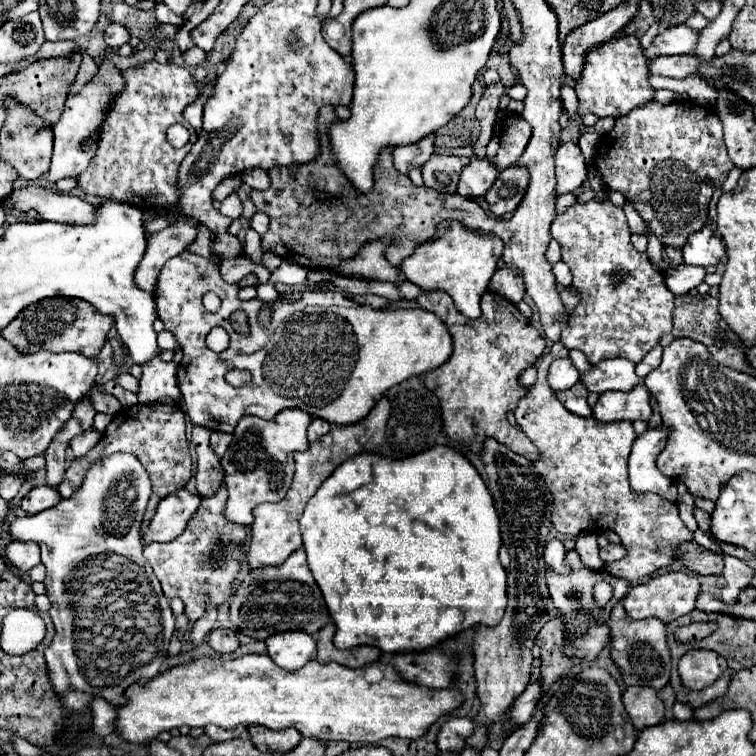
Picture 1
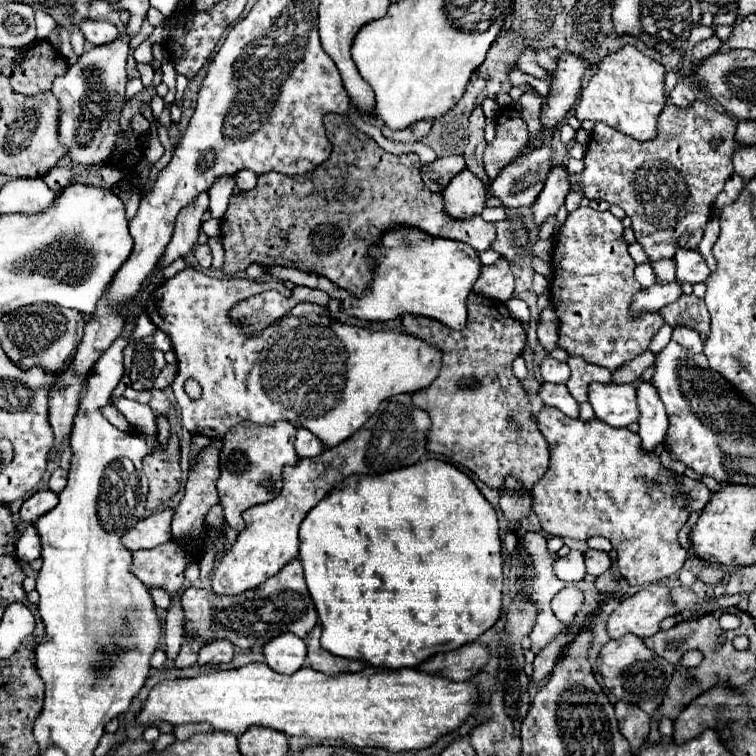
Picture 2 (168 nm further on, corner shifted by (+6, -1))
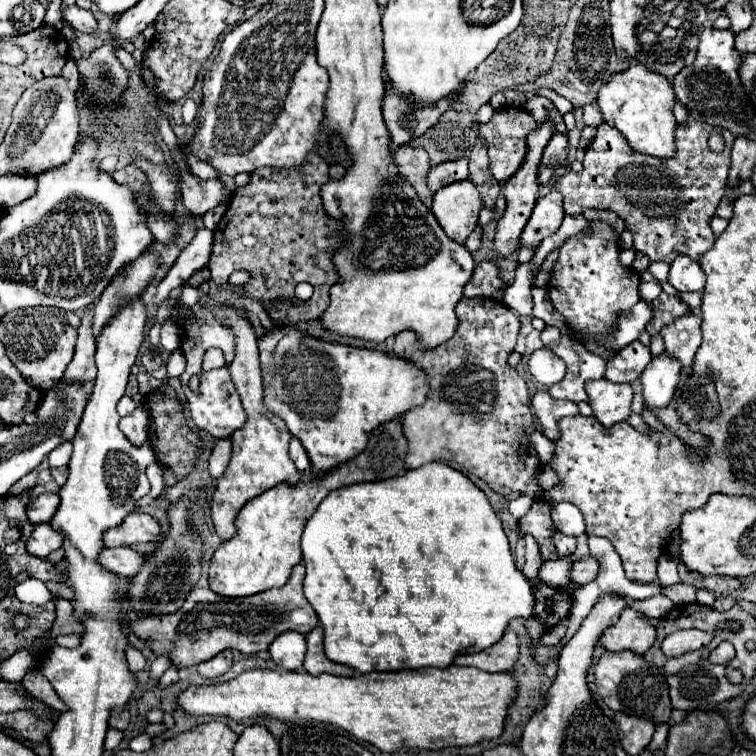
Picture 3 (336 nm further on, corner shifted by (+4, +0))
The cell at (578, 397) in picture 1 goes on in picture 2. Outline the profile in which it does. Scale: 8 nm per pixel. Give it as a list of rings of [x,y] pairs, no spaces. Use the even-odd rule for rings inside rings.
[[[544,383],[540,387],[540,399],[544,405],[548,407],[556,407],[562,413],[566,413],[568,417],[578,417],[578,403],[574,401],[574,397],[566,391],[566,385],[552,385],[552,383]]]

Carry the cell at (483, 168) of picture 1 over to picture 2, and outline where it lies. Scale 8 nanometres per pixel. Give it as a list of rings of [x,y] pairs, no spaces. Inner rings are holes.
[[[468,169],[458,173],[442,191],[444,211],[452,219],[470,219],[480,215],[486,203],[486,185]]]

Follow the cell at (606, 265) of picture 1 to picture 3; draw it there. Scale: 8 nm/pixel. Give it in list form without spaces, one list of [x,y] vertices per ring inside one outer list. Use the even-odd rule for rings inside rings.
[[[604,220],[588,222],[588,228],[572,238],[568,238],[560,256],[554,264],[552,278],[548,282],[548,294],[554,308],[562,314],[564,322],[582,336],[584,346],[600,354],[608,360],[616,350],[608,350],[608,346],[600,346],[596,338],[604,338],[604,334],[612,334],[612,326],[616,326],[616,318],[630,310],[638,300],[640,276],[636,270],[620,264],[620,234],[616,228]]]

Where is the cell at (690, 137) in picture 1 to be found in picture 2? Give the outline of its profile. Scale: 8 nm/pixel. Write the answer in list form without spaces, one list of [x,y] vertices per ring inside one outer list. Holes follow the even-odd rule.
[[[694,101],[690,107],[666,105],[664,111],[662,111],[662,115],[660,115],[660,119],[658,119],[658,137],[652,139],[652,141],[644,141],[644,143],[622,135],[618,129],[612,129],[612,127],[606,125],[606,123],[596,123],[596,127],[594,127],[594,131],[592,131],[592,137],[590,137],[590,143],[588,143],[588,151],[586,151],[586,155],[584,155],[584,171],[582,171],[580,175],[570,175],[570,189],[580,187],[582,193],[584,193],[584,197],[588,197],[588,199],[604,199],[604,201],[608,201],[608,203],[612,203],[612,205],[620,205],[620,207],[626,211],[626,215],[630,217],[632,229],[634,229],[634,235],[636,235],[636,241],[644,247],[644,251],[646,251],[646,255],[650,257],[650,261],[672,259],[672,257],[676,255],[676,251],[682,249],[682,247],[684,247],[684,249],[698,249],[698,243],[700,243],[700,239],[702,239],[702,235],[704,235],[704,227],[706,227],[706,223],[708,223],[708,219],[710,219],[712,203],[714,203],[716,195],[722,191],[726,179],[728,179],[728,177],[732,175],[732,171],[734,171],[734,167],[732,167],[732,153],[734,153],[734,149],[736,149],[734,131],[736,131],[736,121],[734,121],[728,113],[714,111],[710,105],[706,105],[706,103],[702,103],[702,101]],[[714,135],[722,137],[722,145],[720,145],[718,149],[712,149],[712,147],[710,147],[710,139],[712,139]]]

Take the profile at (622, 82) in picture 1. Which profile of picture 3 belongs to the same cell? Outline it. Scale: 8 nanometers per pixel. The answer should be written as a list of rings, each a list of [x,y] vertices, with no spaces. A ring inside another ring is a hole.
[[[632,64],[628,70],[612,74],[612,78],[600,88],[596,104],[604,122],[618,128],[634,150],[658,158],[674,156],[674,90],[668,78],[648,70],[644,64]]]

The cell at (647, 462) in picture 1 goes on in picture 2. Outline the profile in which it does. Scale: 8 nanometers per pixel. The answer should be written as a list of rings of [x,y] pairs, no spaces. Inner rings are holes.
[[[638,379],[636,397],[638,397],[638,411],[640,411],[638,435],[642,439],[644,451],[652,451],[666,437],[668,415],[666,415],[664,403],[660,401],[660,395],[656,387],[652,385],[652,381]]]

